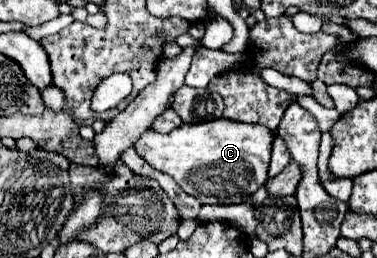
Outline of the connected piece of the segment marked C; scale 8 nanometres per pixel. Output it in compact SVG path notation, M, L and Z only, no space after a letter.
M228 119L208 123L182 123L162 135L148 129L134 145L138 155L154 169L168 173L188 195L200 197L202 205L234 205L252 195L268 179L272 131Z

